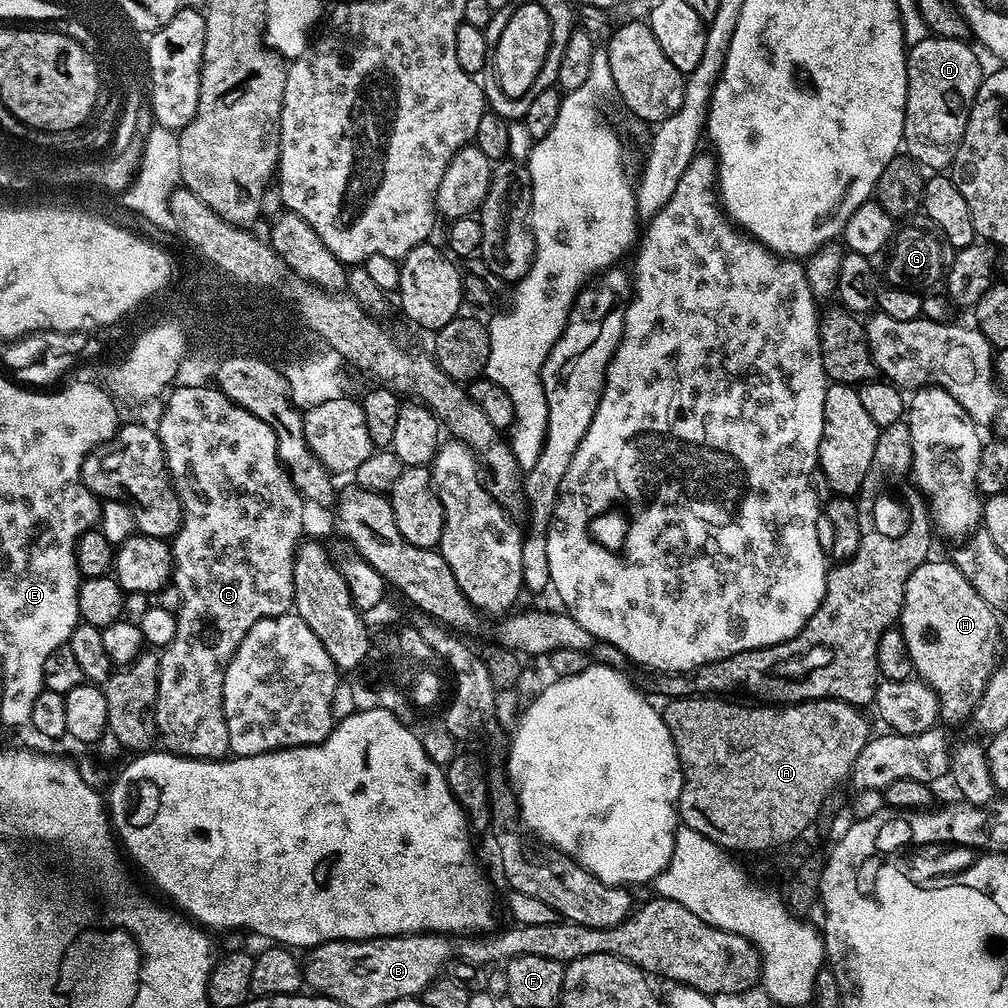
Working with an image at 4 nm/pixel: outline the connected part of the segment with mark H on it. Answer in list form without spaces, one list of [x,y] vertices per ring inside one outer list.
[[[951,559],[925,560],[906,582],[904,605],[900,611],[898,627],[906,638],[906,646],[910,650],[910,658],[915,675],[933,690],[940,703],[941,717],[948,720],[967,721],[978,706],[982,694],[988,685],[988,679],[998,667],[996,660],[996,643],[1000,640],[1000,624],[996,621],[997,609],[992,608],[970,586],[970,582],[953,564]]]

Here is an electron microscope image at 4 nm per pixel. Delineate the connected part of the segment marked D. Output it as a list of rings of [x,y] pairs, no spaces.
[[[929,34],[924,41],[909,47],[907,53],[908,93],[902,144],[907,155],[925,169],[944,170],[958,154],[972,103],[986,72],[980,69],[975,50],[964,40]]]

